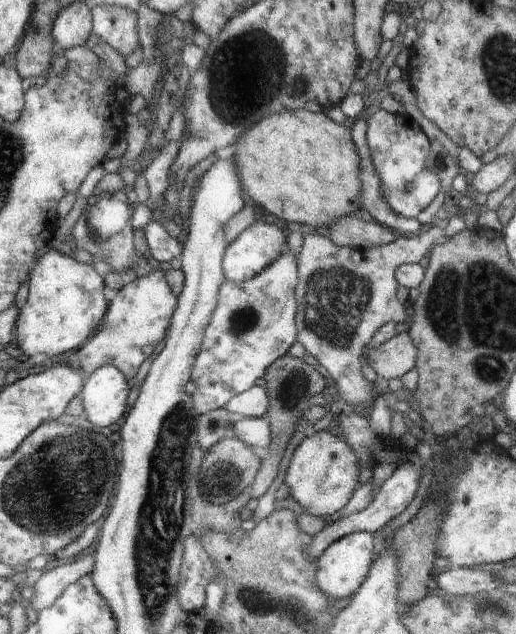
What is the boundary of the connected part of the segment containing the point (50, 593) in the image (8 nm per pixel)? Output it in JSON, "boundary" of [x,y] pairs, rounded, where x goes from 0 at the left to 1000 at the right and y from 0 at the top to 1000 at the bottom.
{"boundary":[[[174,874],[151,879],[141,888],[128,888],[76,905],[74,913],[60,920],[66,938],[58,946],[47,948],[48,954],[58,951],[58,957],[72,968],[81,961],[91,961],[109,950],[132,923],[147,920],[163,907],[178,905],[182,891],[182,875]]]}

